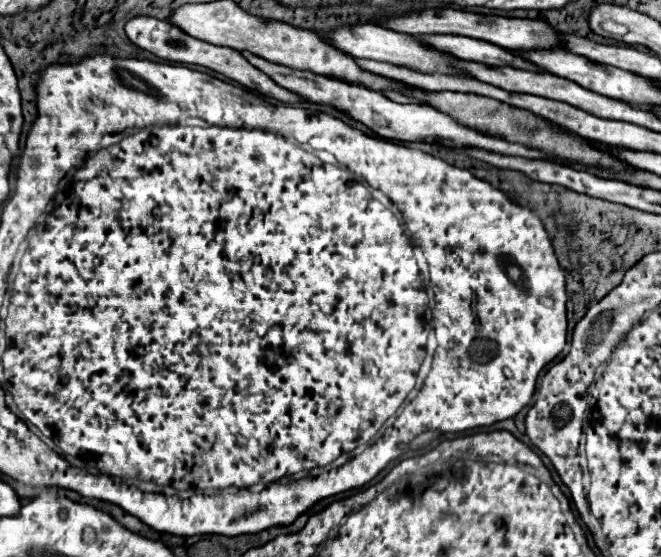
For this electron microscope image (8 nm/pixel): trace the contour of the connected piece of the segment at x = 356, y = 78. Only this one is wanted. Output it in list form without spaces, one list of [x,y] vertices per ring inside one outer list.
[[[214,1],[214,3],[200,3],[200,5],[182,5],[180,9],[176,9],[176,13],[172,13],[172,17],[168,17],[168,23],[176,25],[178,29],[184,29],[184,33],[190,33],[192,37],[212,43],[212,45],[220,45],[220,47],[230,47],[236,51],[250,51],[258,57],[264,57],[272,63],[282,63],[288,65],[292,69],[302,69],[302,71],[312,71],[318,75],[326,75],[326,77],[336,77],[342,81],[350,81],[350,83],[358,83],[364,85],[368,89],[398,89],[396,81],[372,75],[368,71],[362,71],[352,57],[348,57],[346,53],[338,51],[336,47],[324,43],[314,31],[308,29],[298,29],[292,27],[284,21],[272,21],[272,19],[262,19],[262,17],[254,17],[250,13],[244,13],[236,3],[232,1]]]

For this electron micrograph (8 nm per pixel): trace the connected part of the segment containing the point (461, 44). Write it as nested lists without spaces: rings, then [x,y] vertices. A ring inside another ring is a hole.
[[[422,35],[428,45],[436,45],[436,49],[448,49],[454,57],[464,59],[464,61],[478,61],[484,65],[512,65],[518,69],[530,69],[530,71],[540,71],[536,65],[512,55],[510,51],[496,47],[486,41],[462,37],[462,35]]]

